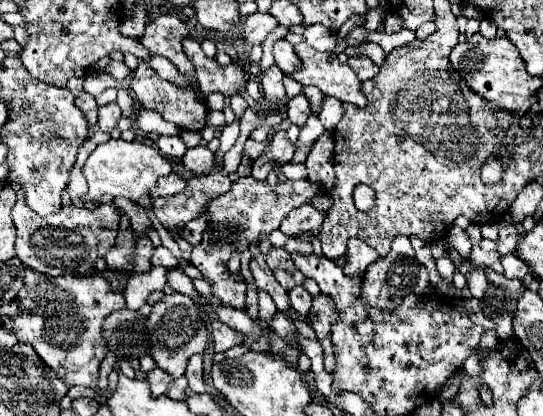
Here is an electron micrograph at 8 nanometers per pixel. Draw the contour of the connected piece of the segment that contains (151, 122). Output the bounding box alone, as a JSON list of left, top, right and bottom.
[135,101,181,135]

